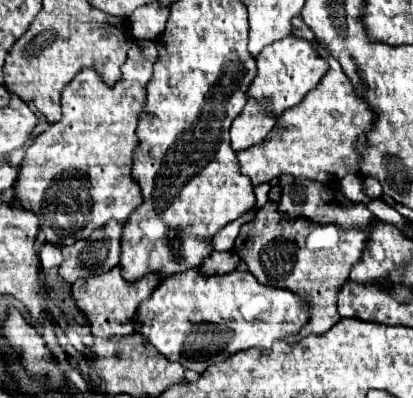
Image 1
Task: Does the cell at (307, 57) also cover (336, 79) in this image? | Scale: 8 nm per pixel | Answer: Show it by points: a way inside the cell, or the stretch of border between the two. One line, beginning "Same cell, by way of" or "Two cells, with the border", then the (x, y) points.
Two cells, with the border (277, 117), (280, 117), (287, 109), (300, 104), (328, 73), (329, 64), (322, 58), (319, 51), (314, 48), (313, 43)

